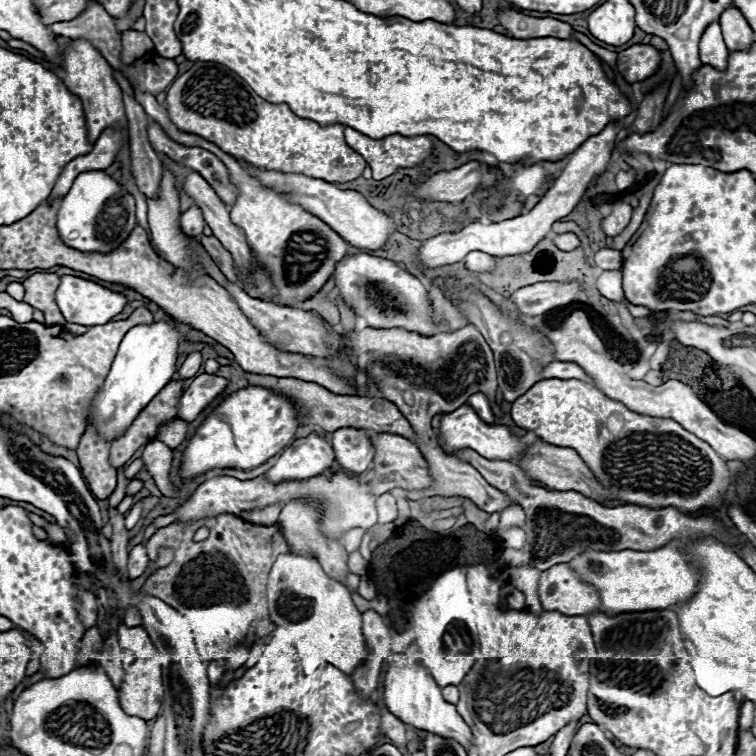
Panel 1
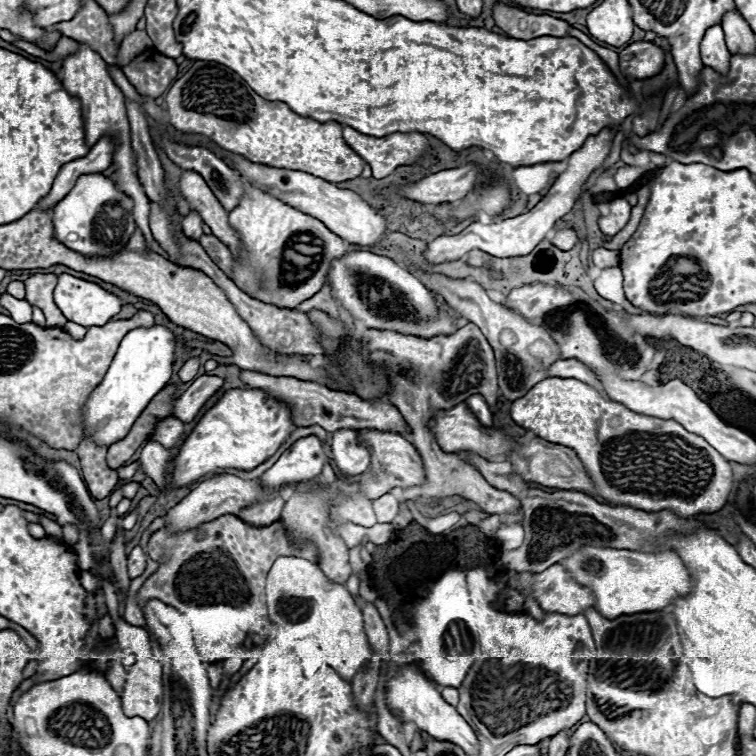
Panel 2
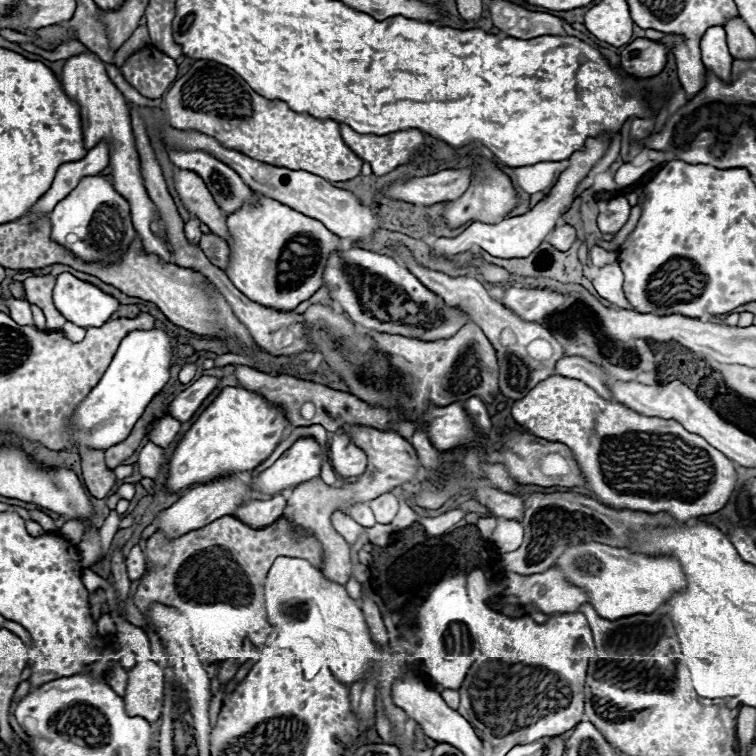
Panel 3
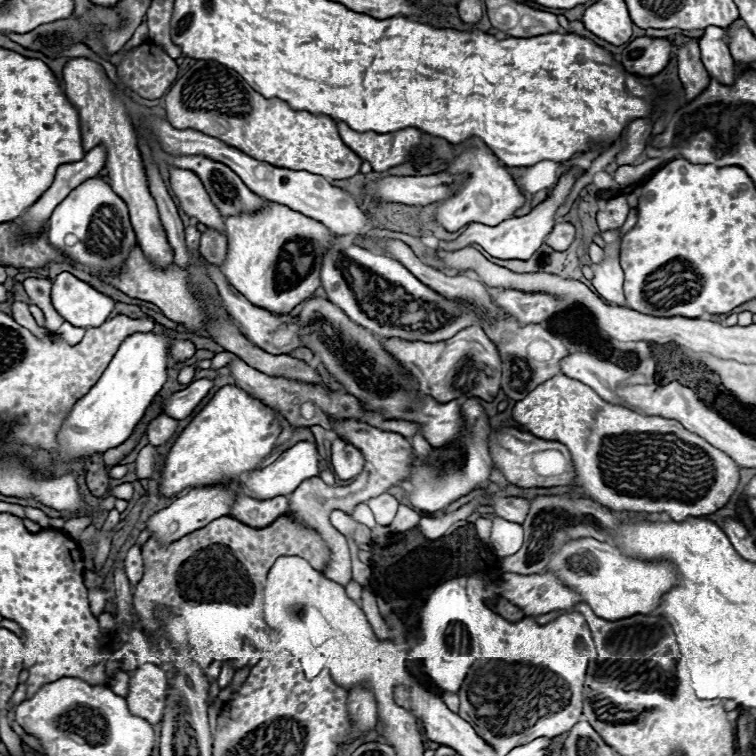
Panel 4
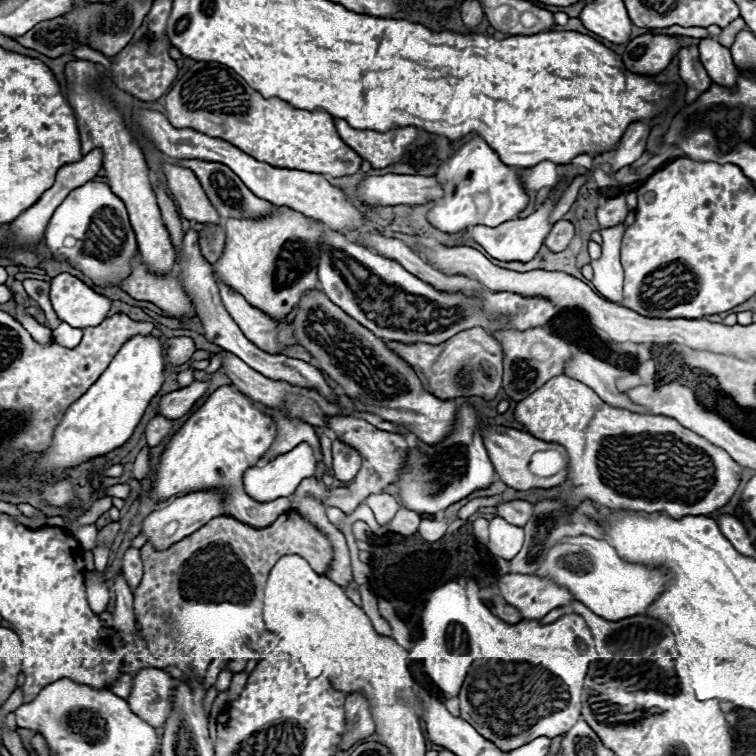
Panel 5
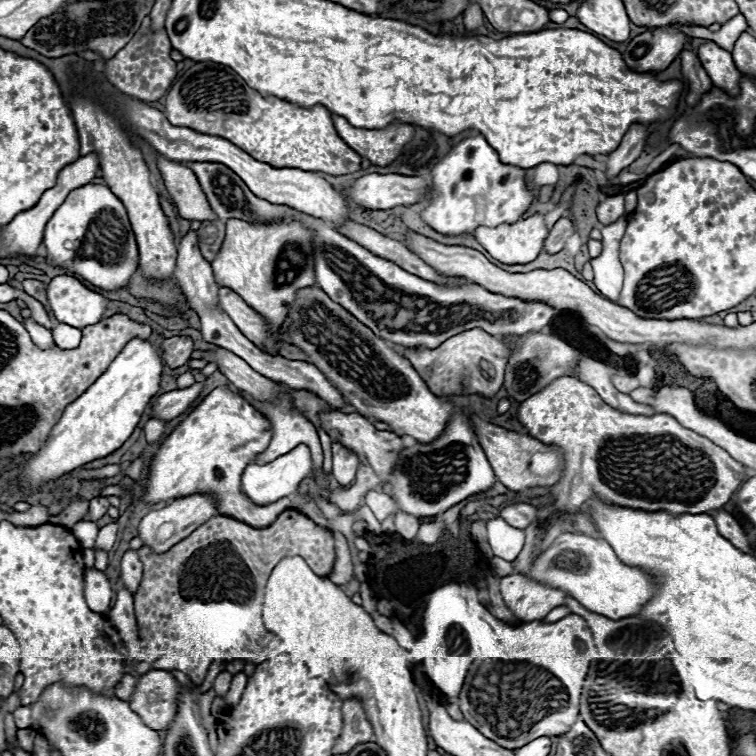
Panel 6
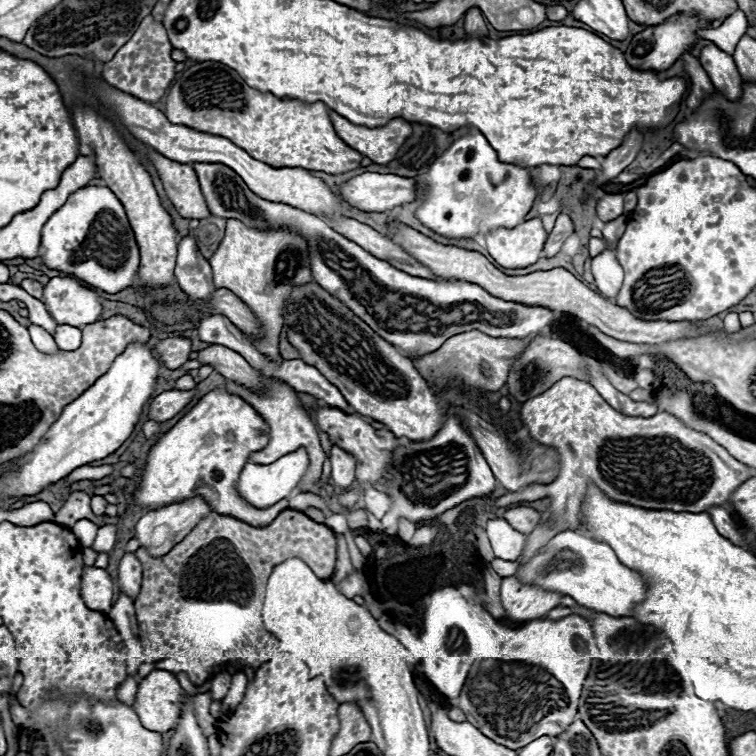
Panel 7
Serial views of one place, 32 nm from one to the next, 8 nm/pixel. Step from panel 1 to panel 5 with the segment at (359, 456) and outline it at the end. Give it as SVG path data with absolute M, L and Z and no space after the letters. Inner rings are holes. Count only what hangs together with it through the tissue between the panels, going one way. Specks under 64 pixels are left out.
M334 440L332 444L332 456L334 456L334 466L332 466L332 474L336 480L340 482L350 482L354 480L354 476L360 470L362 458L356 450L352 450L350 446L344 446L342 442Z

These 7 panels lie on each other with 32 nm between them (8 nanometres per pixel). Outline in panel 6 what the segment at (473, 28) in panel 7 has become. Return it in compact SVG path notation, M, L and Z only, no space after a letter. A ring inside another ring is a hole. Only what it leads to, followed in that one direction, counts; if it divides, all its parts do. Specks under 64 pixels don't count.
M470 4L470 6L464 10L462 16L464 16L464 26L466 26L468 32L474 32L474 30L478 30L480 26L484 26L482 10L480 10L480 6L476 6L476 4Z

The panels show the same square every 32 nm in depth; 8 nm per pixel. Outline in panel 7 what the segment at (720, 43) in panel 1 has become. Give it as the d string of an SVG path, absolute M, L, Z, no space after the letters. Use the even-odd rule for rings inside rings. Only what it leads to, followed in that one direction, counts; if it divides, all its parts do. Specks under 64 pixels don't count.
M710 44L702 48L700 62L708 72L714 88L728 100L736 102L742 96L742 78L730 54L722 52L718 46Z

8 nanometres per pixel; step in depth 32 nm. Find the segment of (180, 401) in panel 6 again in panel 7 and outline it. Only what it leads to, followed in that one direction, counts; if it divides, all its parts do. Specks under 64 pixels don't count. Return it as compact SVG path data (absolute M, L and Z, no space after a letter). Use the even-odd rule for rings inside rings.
M168 390L168 392L162 392L162 394L154 396L152 402L150 402L148 418L156 420L156 422L170 420L172 416L176 416L190 402L192 394L194 394L194 390L188 390L188 392Z

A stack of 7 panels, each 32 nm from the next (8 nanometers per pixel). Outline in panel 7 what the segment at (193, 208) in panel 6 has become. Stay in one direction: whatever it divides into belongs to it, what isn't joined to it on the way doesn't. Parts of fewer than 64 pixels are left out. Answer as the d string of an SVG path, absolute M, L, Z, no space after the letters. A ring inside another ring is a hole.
M154 150L146 154L150 162L154 164L162 186L166 190L168 200L172 206L184 216L184 218L206 218L210 210L206 208L204 196L198 186L196 172L192 164L180 164L164 158L162 154L156 154Z

